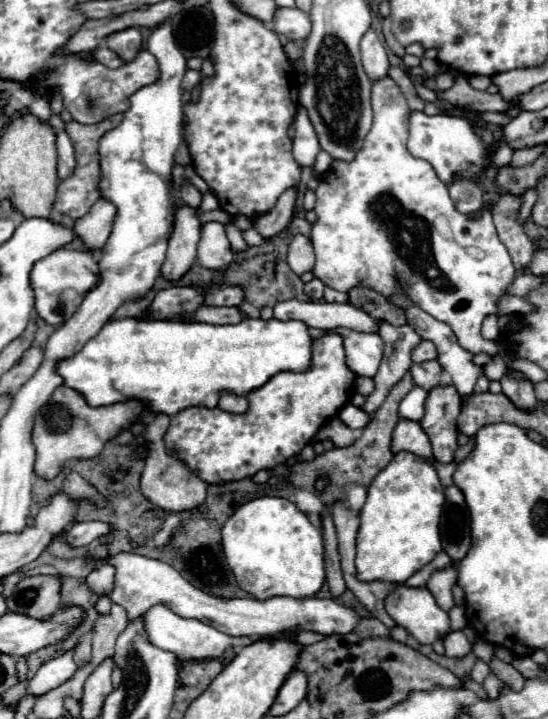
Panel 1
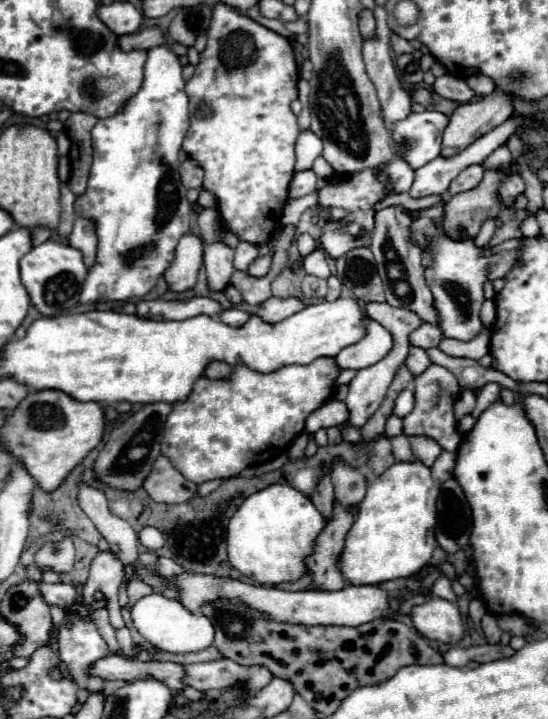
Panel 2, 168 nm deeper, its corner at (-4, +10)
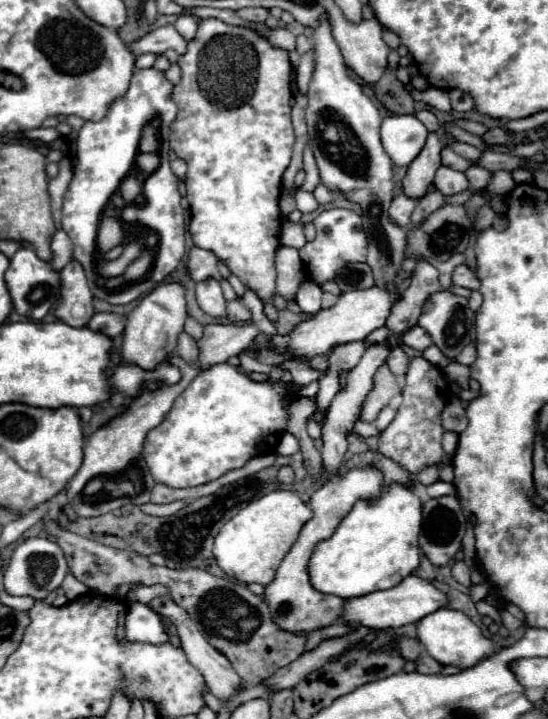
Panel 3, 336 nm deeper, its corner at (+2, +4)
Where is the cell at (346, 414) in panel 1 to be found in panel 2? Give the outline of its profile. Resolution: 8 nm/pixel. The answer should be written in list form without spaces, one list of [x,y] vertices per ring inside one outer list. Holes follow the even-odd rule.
[[[328,400],[328,402],[322,404],[318,410],[314,410],[314,414],[310,414],[310,416],[306,418],[304,432],[314,434],[314,432],[320,430],[320,428],[340,426],[340,424],[346,420],[346,414],[348,414],[348,410],[346,410],[344,402]]]

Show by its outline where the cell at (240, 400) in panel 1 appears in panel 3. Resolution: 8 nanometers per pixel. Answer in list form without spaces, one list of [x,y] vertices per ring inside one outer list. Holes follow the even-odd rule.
[[[182,332],[178,336],[178,348],[176,348],[176,354],[182,356],[188,364],[192,364],[194,368],[200,368],[200,360],[198,360],[198,354],[200,354],[200,348],[196,344],[196,340],[192,336],[188,336],[186,332]]]

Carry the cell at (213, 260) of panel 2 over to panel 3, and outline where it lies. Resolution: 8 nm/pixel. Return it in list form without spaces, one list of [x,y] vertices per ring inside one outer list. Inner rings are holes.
[[[208,278],[196,284],[196,300],[198,306],[212,316],[226,316],[226,300],[222,296],[222,288],[218,280]]]

